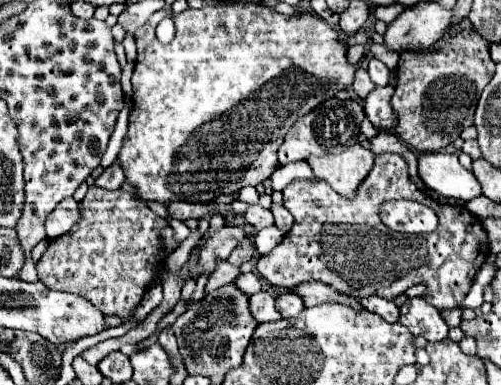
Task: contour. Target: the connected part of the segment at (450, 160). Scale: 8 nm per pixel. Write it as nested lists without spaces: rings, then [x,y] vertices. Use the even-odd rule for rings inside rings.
[[[455,152],[419,154],[421,180],[441,196],[469,202],[481,196],[481,184],[471,170],[465,170]]]

